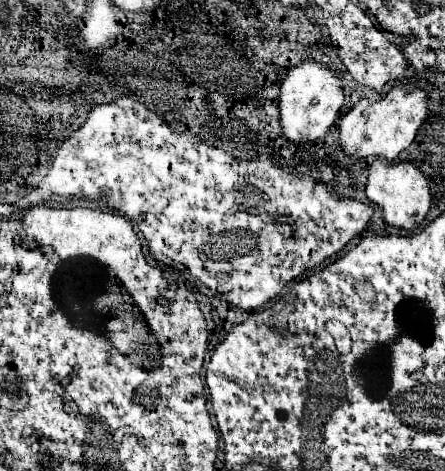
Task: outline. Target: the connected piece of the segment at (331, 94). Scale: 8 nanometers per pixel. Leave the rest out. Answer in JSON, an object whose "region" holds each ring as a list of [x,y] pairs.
{"region":[[[305,60],[305,62],[293,66],[287,72],[287,76],[281,84],[281,94],[279,94],[283,134],[291,142],[317,140],[333,126],[343,102],[345,102],[345,92],[343,92],[341,80],[337,78],[337,74],[331,68],[327,68],[315,60]]]}

